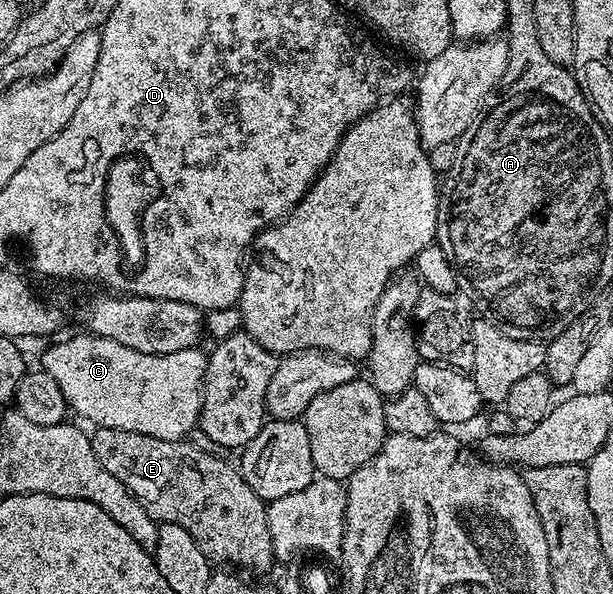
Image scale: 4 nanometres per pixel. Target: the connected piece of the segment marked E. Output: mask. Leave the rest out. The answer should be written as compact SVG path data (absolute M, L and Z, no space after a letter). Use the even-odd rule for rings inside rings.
M96 427L92 431L95 456L99 456L99 464L119 480L143 504L147 516L151 516L157 523L170 522L184 528L191 540L199 544L199 552L209 558L213 564L228 564L233 568L253 574L265 574L275 566L273 545L271 544L271 528L267 528L266 502L243 480L240 469L236 465L228 466L221 456L211 452L203 452L196 441L159 440L139 432L123 432L119 428Z

